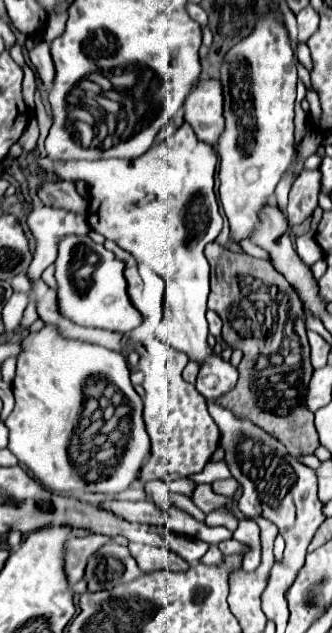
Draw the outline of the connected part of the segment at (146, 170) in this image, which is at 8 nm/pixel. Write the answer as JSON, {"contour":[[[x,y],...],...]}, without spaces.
{"contour":[[[183,124],[175,130],[173,136],[165,138],[159,146],[151,146],[143,156],[135,160],[77,160],[77,162],[51,162],[49,158],[39,158],[39,166],[51,168],[63,180],[83,180],[89,186],[91,202],[87,208],[87,222],[91,230],[103,234],[107,240],[117,242],[123,250],[131,252],[137,262],[145,262],[155,270],[167,284],[165,296],[165,318],[161,322],[159,338],[169,344],[173,350],[185,352],[191,360],[201,362],[201,370],[195,382],[195,388],[207,400],[215,400],[229,392],[237,384],[237,368],[225,362],[221,356],[213,356],[213,350],[207,346],[207,294],[209,294],[209,262],[203,254],[203,248],[215,240],[221,232],[223,218],[219,214],[217,198],[213,192],[217,154],[213,146],[203,144],[191,126]]]}

